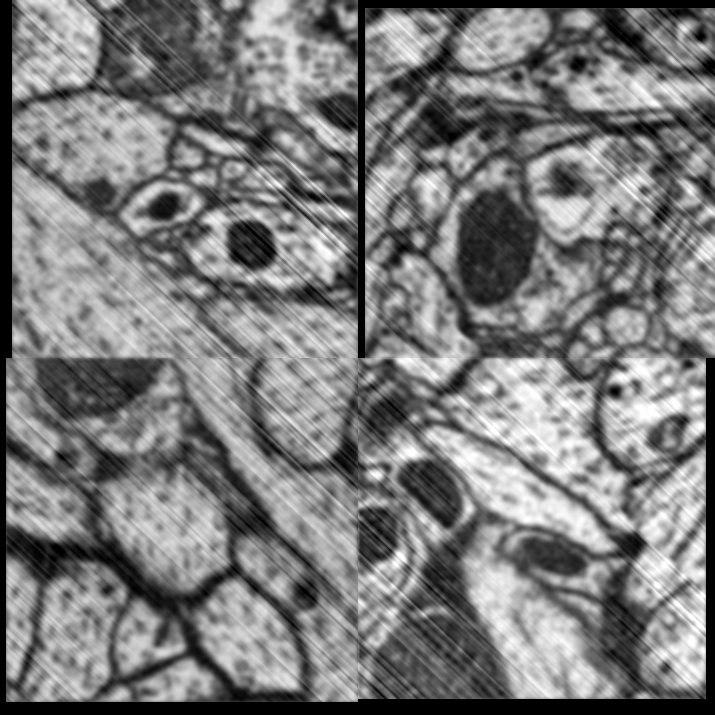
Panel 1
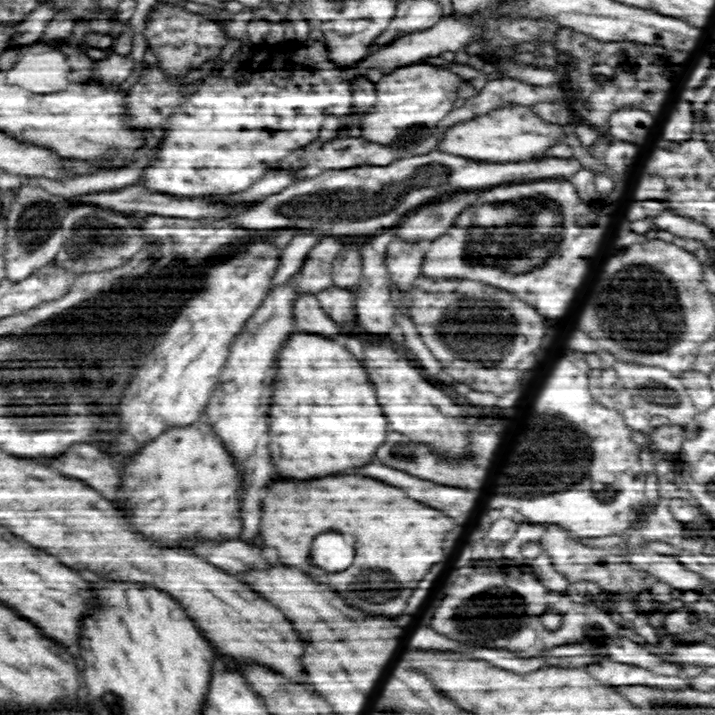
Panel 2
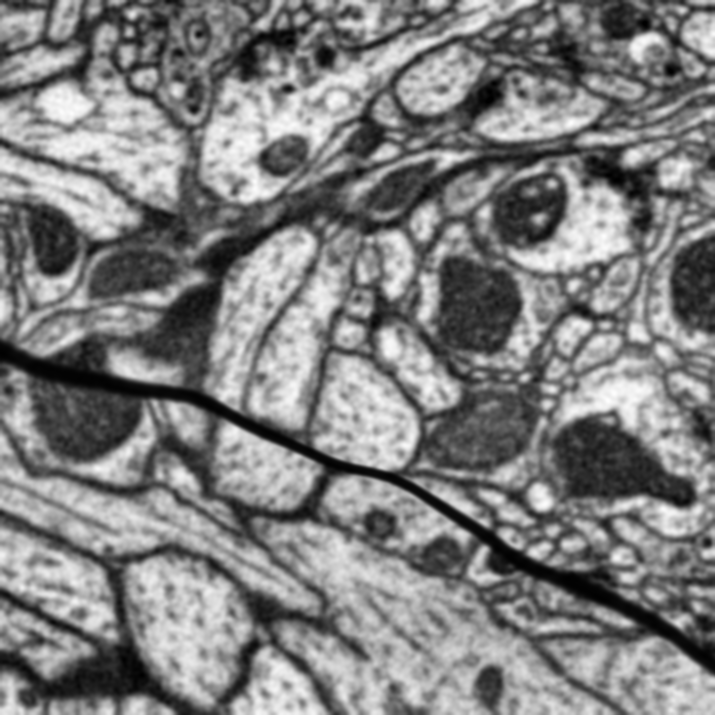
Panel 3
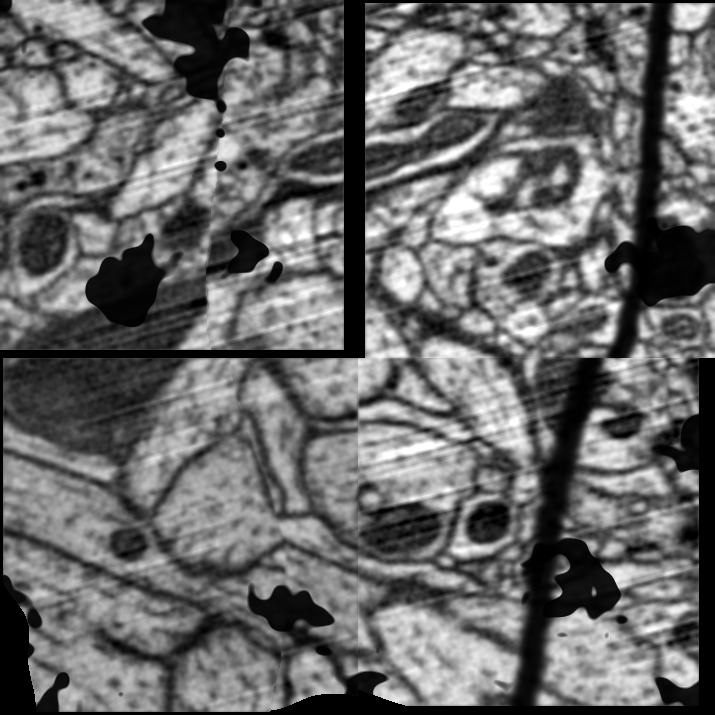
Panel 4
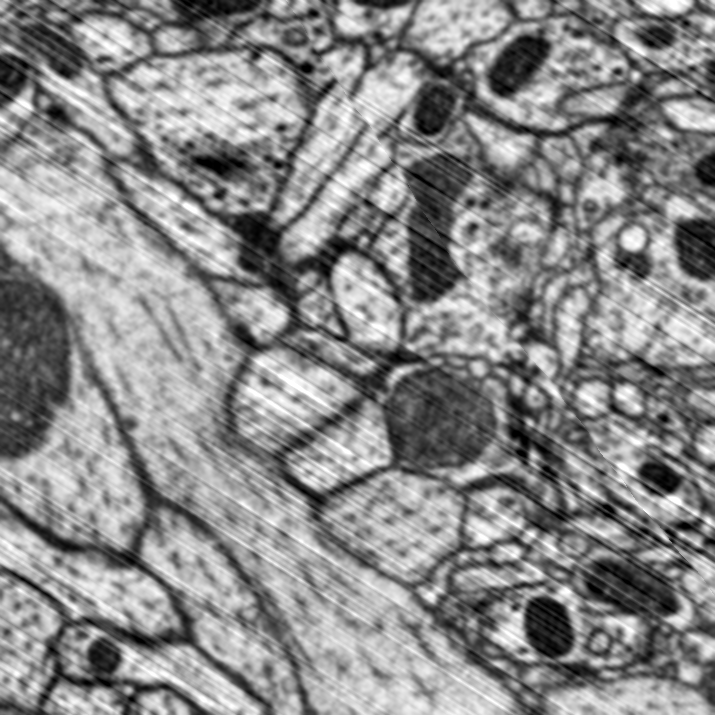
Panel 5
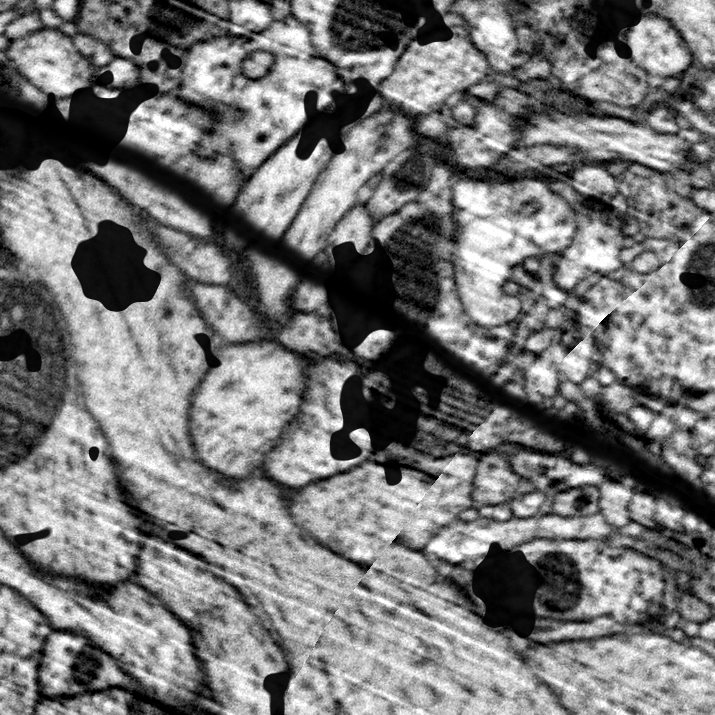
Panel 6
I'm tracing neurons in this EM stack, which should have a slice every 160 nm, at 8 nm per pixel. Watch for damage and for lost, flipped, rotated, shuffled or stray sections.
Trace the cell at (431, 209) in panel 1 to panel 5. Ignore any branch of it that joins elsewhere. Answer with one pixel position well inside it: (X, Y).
(392, 188)

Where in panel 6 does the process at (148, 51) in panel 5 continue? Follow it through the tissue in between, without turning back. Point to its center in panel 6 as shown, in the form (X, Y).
(50, 59)

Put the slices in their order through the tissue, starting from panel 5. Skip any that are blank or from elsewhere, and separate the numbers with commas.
5, 6, 1, 3, 2, 4

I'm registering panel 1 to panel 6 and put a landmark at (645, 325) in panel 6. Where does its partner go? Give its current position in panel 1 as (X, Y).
(704, 299)

